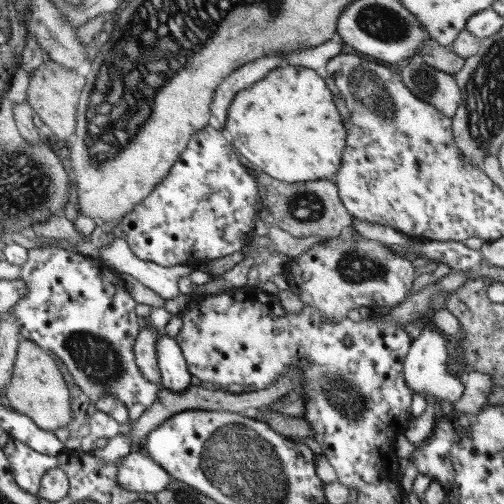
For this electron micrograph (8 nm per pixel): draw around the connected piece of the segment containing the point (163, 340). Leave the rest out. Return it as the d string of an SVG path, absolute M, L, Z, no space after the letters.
M159 335L157 339L158 366L162 371L162 388L173 391L187 391L191 388L190 366L176 337Z

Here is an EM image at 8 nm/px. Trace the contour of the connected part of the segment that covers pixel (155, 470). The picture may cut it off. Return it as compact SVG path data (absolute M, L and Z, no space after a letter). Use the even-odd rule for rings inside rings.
M132 452L119 462L119 485L127 491L163 492L173 482L173 476L166 471L155 459L145 454Z

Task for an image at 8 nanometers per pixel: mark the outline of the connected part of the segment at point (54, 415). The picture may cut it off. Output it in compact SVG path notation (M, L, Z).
M25 338L19 345L12 381L3 394L13 409L32 418L43 430L59 430L73 420L71 392L61 366L34 340Z

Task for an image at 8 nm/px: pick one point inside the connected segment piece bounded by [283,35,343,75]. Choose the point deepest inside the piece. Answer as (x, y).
(315, 57)

